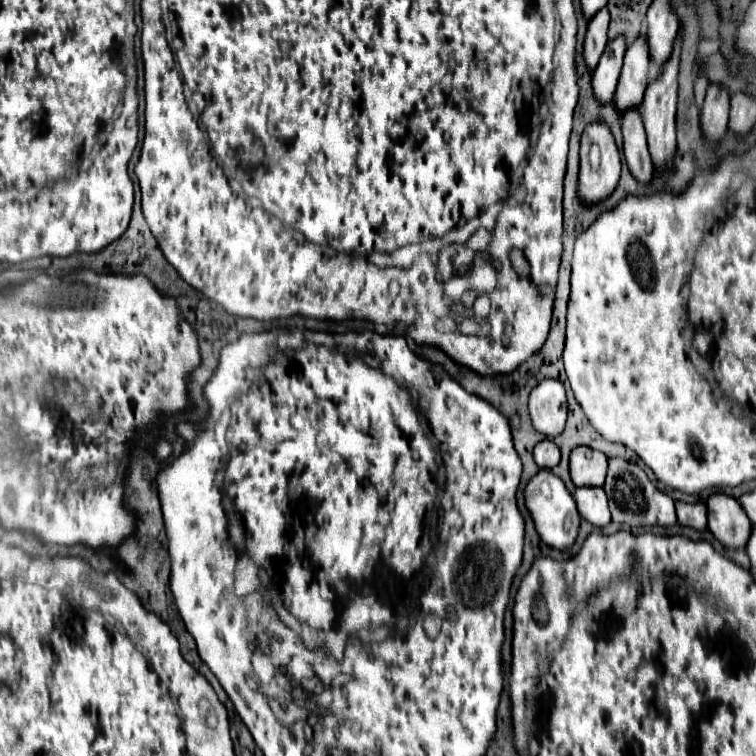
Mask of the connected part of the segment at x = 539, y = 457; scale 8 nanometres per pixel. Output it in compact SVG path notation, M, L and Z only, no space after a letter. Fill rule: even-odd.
M550 439L540 441L534 447L534 461L540 469L552 469L560 461L560 449Z

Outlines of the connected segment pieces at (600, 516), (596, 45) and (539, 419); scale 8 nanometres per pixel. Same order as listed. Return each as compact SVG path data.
M578 487L574 489L572 497L576 499L576 507L582 519L586 519L598 529L610 523L608 501L606 501L606 493L602 487Z
M602 9L600 15L596 15L586 31L586 39L584 39L584 61L586 67L592 71L600 59L600 55L604 53L604 47L608 43L608 23L610 23L610 15L608 9Z
M544 379L540 385L536 385L530 393L528 411L532 425L538 433L546 437L556 437L564 431L568 403L566 403L566 391L560 381Z

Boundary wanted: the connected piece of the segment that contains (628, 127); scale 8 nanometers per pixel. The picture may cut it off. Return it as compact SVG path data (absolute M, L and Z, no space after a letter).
M638 109L624 113L622 135L624 135L624 157L632 177L638 183L648 185L652 181L652 161L646 145L644 123L642 117L638 115Z

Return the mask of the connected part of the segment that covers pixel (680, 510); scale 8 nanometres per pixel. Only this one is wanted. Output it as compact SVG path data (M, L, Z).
M676 501L676 519L680 525L706 529L706 505L690 505Z

